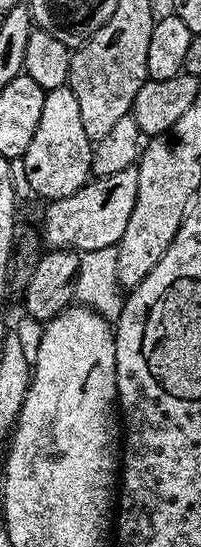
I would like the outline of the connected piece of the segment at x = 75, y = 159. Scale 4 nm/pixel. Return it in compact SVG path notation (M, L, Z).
M63 86L45 91L38 130L34 130L34 138L30 138L30 146L22 158L26 166L26 182L30 182L33 193L37 197L45 196L45 201L51 202L74 194L87 184L92 171L93 143L82 127L82 114L74 90Z

